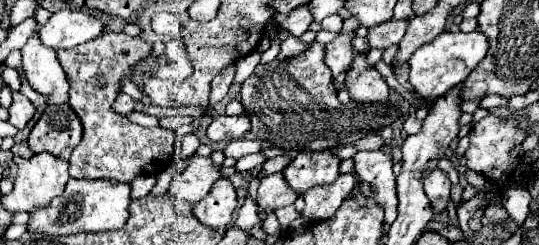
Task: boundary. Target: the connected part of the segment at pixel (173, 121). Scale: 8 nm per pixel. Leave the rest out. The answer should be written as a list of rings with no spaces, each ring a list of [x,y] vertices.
[[[166,116],[166,118],[160,118],[160,126],[162,128],[170,128],[170,130],[178,130],[182,124],[190,124],[194,118],[190,116]]]

